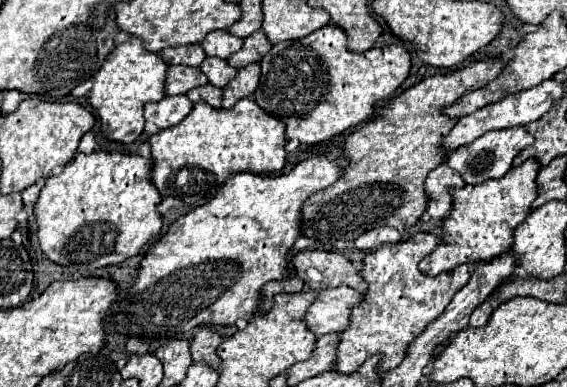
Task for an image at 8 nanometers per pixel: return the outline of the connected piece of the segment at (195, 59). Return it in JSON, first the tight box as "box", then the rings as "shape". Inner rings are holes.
{"box":[160,44,206,66],"shape":[[[190,44],[190,46],[174,46],[174,48],[164,48],[160,56],[168,64],[186,64],[186,66],[200,66],[202,60],[206,58],[206,52],[202,52],[200,44]]]}

